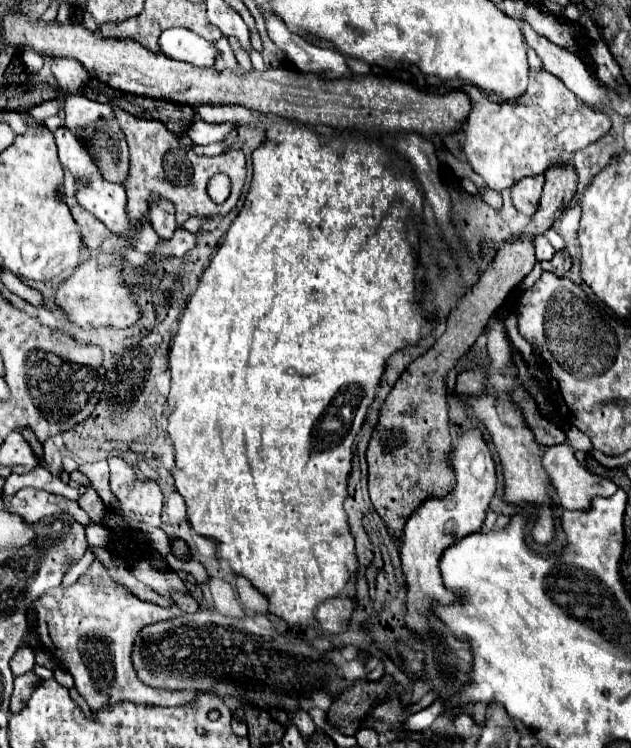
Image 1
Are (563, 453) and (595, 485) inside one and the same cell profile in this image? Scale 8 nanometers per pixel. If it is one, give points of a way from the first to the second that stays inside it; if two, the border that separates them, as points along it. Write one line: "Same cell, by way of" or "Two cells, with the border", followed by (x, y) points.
Same cell, by way of (592, 490)

